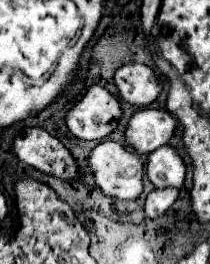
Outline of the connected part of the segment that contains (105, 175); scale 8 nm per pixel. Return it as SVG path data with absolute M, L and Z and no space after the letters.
M114 141L98 143L88 155L96 187L114 199L134 199L142 193L144 163L130 149Z

